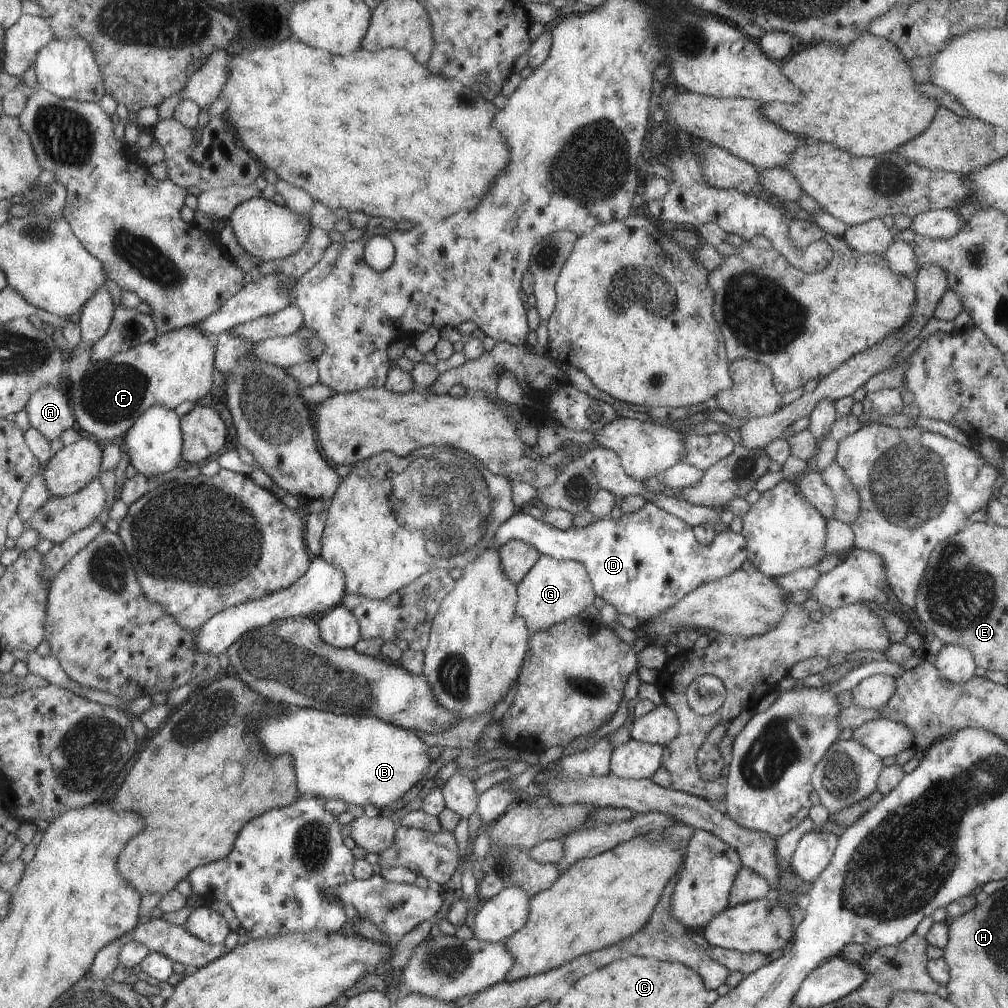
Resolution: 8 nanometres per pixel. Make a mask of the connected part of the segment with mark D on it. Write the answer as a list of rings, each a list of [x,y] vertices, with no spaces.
[[[647,502],[635,512],[621,513],[619,518],[607,517],[593,521],[584,527],[569,527],[565,530],[557,530],[524,512],[517,512],[499,527],[492,538],[492,544],[499,548],[504,542],[513,539],[533,545],[541,555],[584,564],[588,570],[588,577],[592,578],[596,595],[602,598],[605,604],[613,606],[618,613],[635,616],[639,624],[671,609],[685,594],[691,593],[702,583],[715,581],[737,570],[748,555],[745,538],[741,536],[741,533],[735,533],[727,528],[716,532],[713,540],[702,545],[695,537],[692,526],[679,517],[657,508],[653,503]]]

